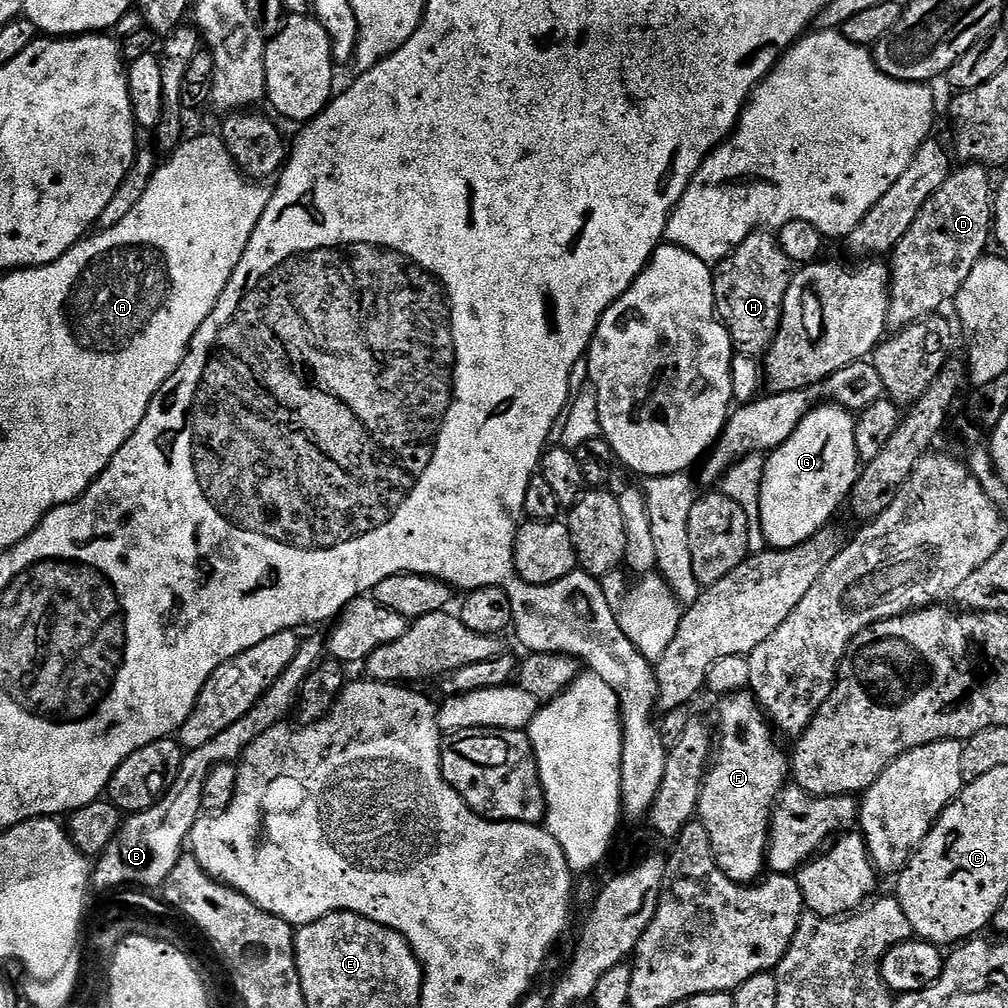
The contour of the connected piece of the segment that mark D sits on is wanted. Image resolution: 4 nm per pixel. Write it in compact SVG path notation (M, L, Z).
M965 163L963 166L957 167L946 178L946 182L942 182L942 186L936 191L926 202L926 206L922 206L922 210L918 210L918 218L914 218L914 226L910 226L910 230L906 230L906 234L902 234L902 238L896 243L895 248L890 253L890 283L888 286L888 327L892 330L907 328L909 324L916 324L919 320L923 320L925 316L931 316L939 313L944 303L955 301L959 294L963 283L970 277L970 272L975 264L982 259L989 251L988 240L994 236L994 180L988 177L989 169L982 164Z

